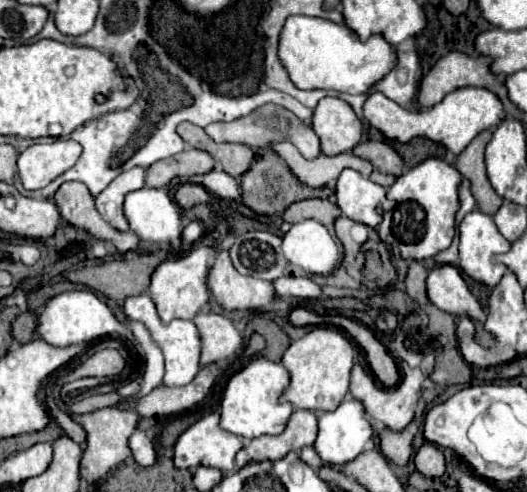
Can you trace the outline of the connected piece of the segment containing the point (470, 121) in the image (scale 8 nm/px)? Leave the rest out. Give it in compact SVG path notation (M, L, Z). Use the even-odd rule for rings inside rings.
M463 87L453 93L449 93L441 103L427 111L411 113L403 107L399 107L395 101L387 99L383 93L375 91L367 97L363 105L363 117L369 121L371 127L379 129L387 139L395 139L399 143L407 143L413 137L427 137L431 141L437 141L445 145L451 153L459 155L475 135L479 135L485 129L497 127L501 119L505 117L503 105L499 103L497 95L487 91L487 89L477 89L477 87Z

